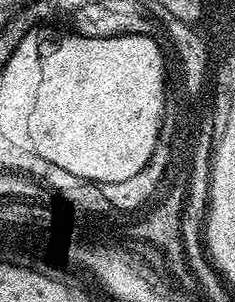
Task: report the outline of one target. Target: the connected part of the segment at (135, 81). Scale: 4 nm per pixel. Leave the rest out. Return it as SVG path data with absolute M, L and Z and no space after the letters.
M147 34L114 35L112 38L74 37L67 44L64 52L54 56L47 76L40 86L40 102L36 102L36 114L32 114L32 138L36 138L36 146L40 146L40 157L56 166L57 171L65 170L74 176L84 177L92 182L122 181L134 176L150 160L156 142L159 139L160 123L163 116L166 91L166 77L164 78L164 54L156 43L155 37Z

